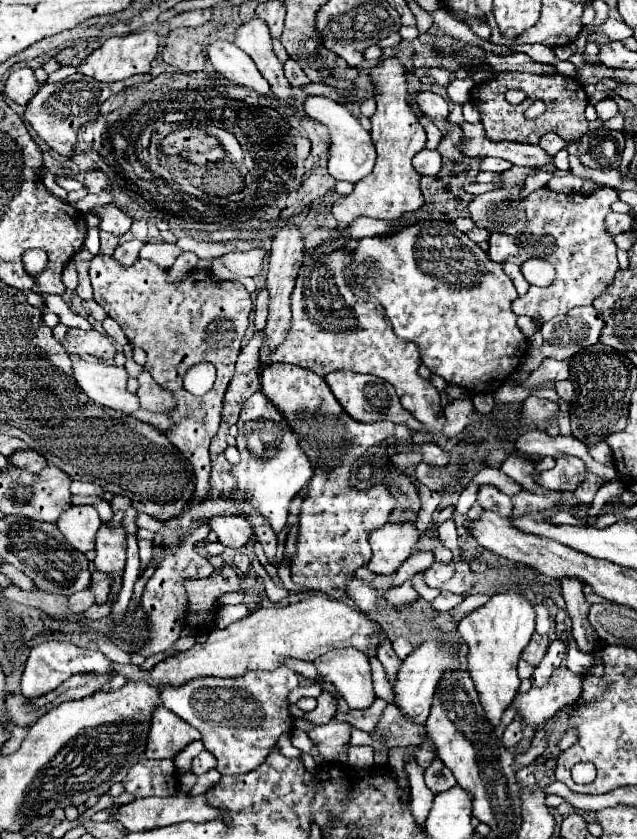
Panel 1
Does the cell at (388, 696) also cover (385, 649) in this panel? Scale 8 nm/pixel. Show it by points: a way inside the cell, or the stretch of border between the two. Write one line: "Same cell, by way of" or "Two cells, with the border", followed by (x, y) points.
Two cells, with the border (376, 656), (382, 662), (382, 666), (386, 670), (388, 682), (393, 687)

